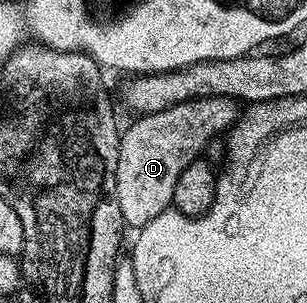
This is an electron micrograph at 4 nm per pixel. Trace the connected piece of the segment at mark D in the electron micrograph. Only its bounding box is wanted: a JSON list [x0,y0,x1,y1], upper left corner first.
[116,97,238,228]

